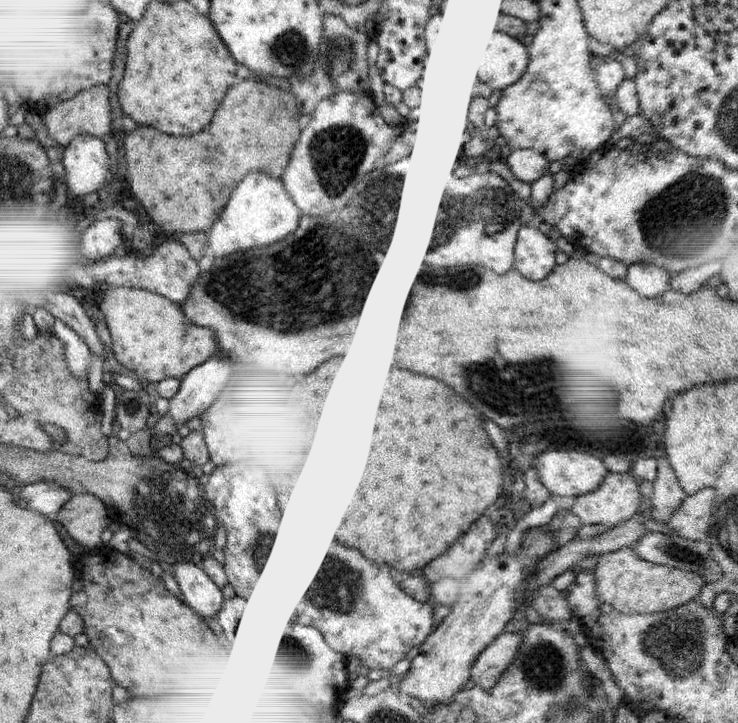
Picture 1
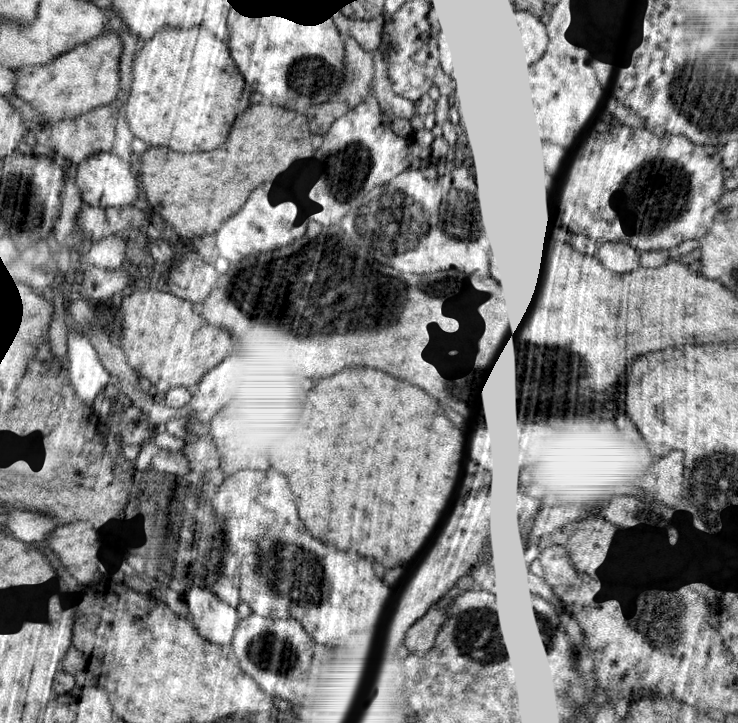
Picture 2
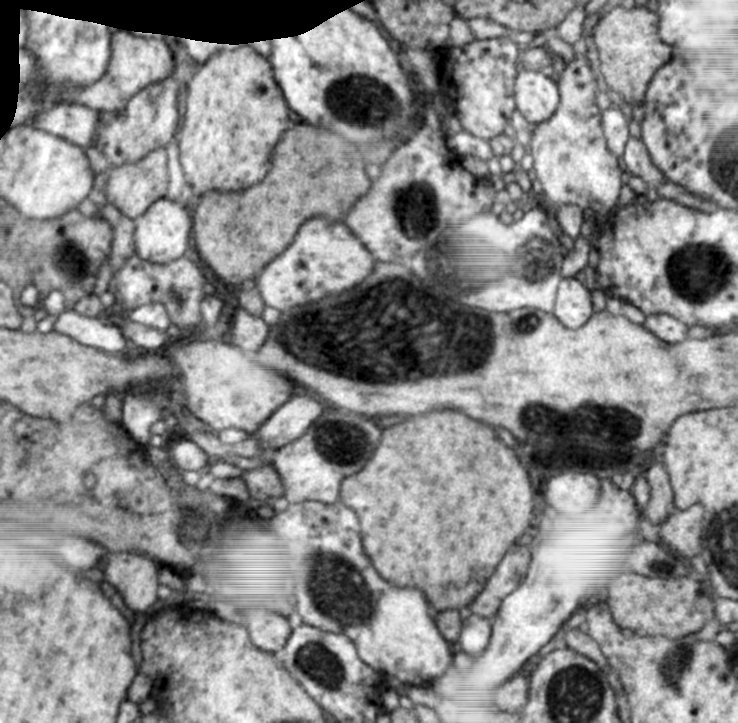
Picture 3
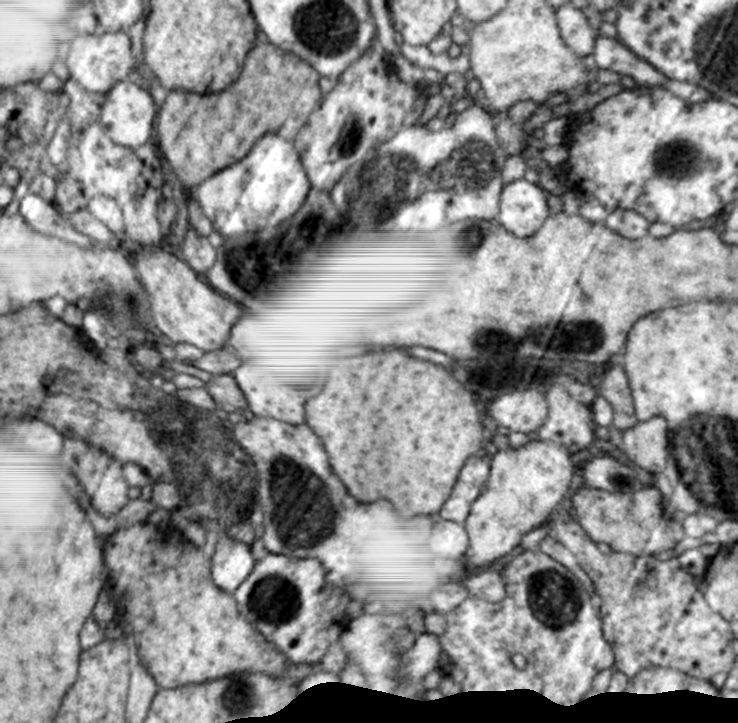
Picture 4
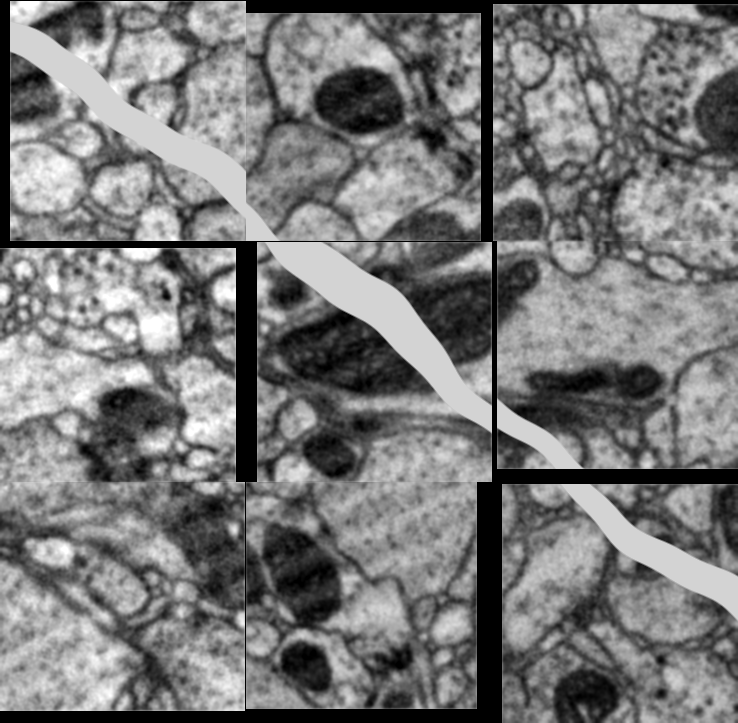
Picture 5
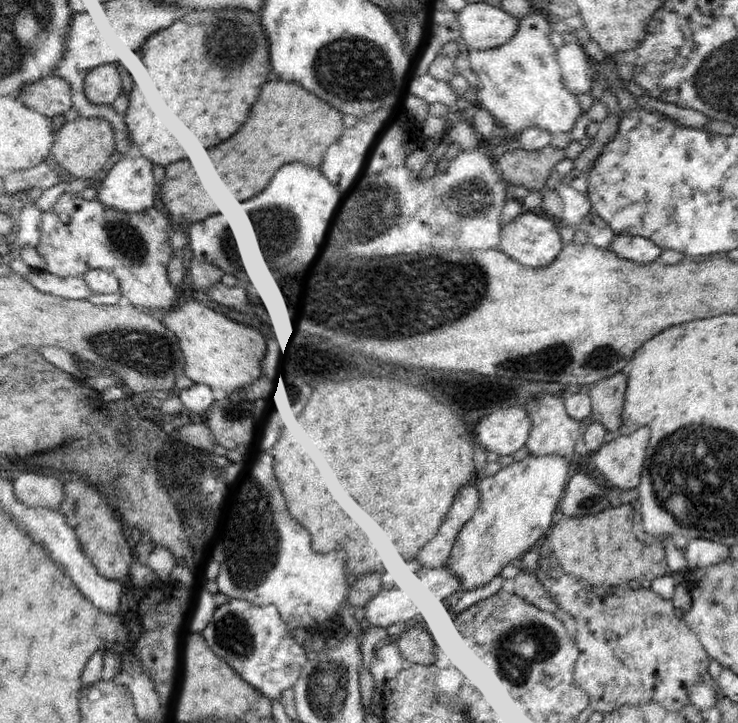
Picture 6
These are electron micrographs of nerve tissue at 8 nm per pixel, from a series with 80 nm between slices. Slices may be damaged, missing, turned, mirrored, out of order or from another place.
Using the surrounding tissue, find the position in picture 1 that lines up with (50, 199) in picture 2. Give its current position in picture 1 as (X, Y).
(34, 189)

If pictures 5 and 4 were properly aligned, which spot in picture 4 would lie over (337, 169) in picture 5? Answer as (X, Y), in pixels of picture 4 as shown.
(306, 102)

